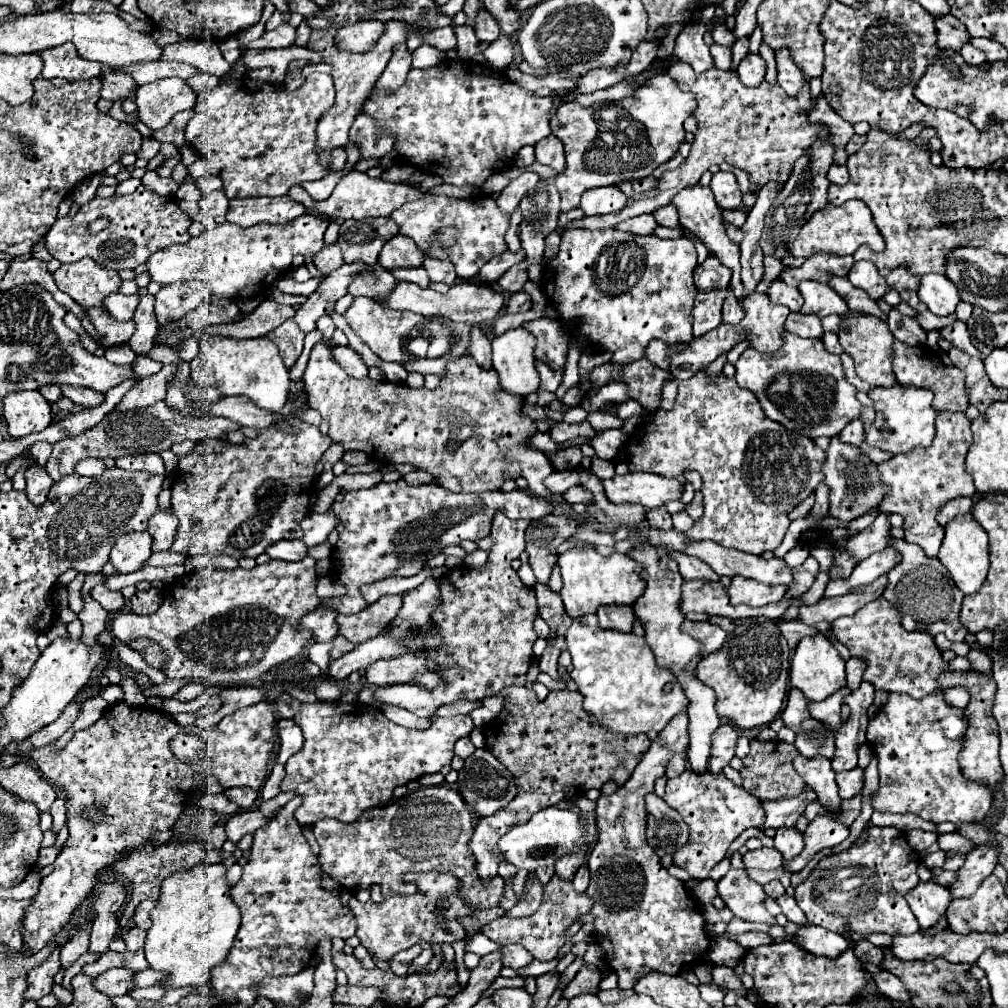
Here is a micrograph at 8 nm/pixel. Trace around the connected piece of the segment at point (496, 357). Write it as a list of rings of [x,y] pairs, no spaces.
[[[526,328],[508,330],[508,332],[504,332],[492,340],[494,370],[500,374],[500,384],[506,392],[524,398],[524,396],[538,390],[540,378],[538,378],[536,360],[534,360],[534,346],[536,346],[536,338]]]

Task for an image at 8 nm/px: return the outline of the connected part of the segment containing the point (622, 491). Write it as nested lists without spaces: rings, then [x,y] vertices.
[[[644,472],[614,476],[602,484],[610,502],[642,504],[644,508],[658,508],[672,500],[680,500],[684,492],[684,484],[680,484],[676,478],[662,478],[658,474]]]

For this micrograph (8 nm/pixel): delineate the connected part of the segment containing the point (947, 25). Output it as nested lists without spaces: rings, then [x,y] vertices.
[[[944,14],[936,18],[938,28],[938,46],[940,48],[954,48],[960,50],[964,44],[970,42],[970,34],[966,34],[966,26],[958,22],[952,14]]]

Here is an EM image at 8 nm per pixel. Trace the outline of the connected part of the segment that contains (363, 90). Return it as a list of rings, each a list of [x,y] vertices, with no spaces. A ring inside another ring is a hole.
[[[386,22],[384,34],[380,36],[380,42],[376,44],[376,48],[372,52],[366,52],[366,54],[356,54],[356,52],[338,50],[334,46],[334,38],[332,38],[334,28],[312,30],[312,36],[310,36],[306,48],[308,50],[318,50],[322,54],[322,62],[332,66],[332,78],[336,82],[336,104],[330,110],[326,110],[326,114],[322,114],[322,118],[318,120],[318,126],[316,126],[318,154],[322,154],[322,166],[330,166],[330,150],[344,148],[348,144],[348,130],[350,130],[354,118],[358,116],[364,100],[370,96],[370,90],[374,88],[382,70],[386,68],[386,64],[392,56],[392,48],[396,44],[404,44],[408,40],[408,34],[412,34],[412,32],[416,32],[416,30],[410,28],[408,24]]]

